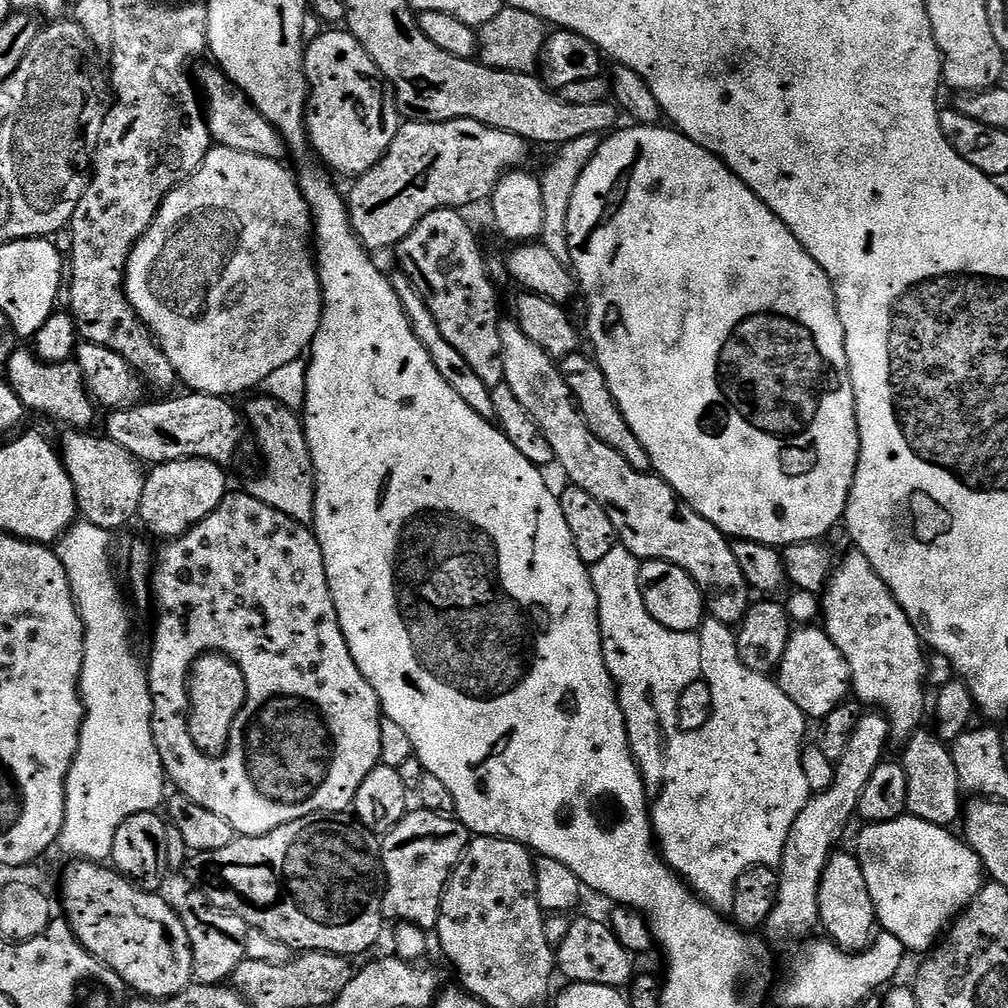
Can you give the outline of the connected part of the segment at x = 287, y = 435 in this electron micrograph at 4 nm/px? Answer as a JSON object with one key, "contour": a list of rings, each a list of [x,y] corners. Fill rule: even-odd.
{"contour":[[[263,394],[253,395],[252,398],[242,408],[242,412],[251,439],[253,436],[260,447],[260,456],[264,459],[264,477],[247,485],[246,491],[248,495],[258,498],[258,502],[266,502],[266,506],[276,512],[286,514],[299,524],[311,525],[316,497],[316,471],[310,458],[301,417]]]}

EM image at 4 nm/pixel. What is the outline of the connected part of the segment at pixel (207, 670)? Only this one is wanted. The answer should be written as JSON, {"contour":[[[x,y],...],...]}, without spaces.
{"contour":[[[208,653],[196,660],[189,673],[188,725],[191,738],[200,752],[212,759],[225,755],[236,718],[248,704],[248,687],[241,668],[220,653]]]}

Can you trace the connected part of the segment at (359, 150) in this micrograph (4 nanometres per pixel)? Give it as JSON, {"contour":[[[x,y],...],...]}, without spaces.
{"contour":[[[324,30],[321,36],[316,36],[313,40],[311,37],[304,50],[304,73],[309,87],[306,127],[311,149],[325,160],[321,161],[333,173],[341,172],[349,178],[366,174],[366,170],[373,168],[386,154],[402,123],[392,85],[384,77],[382,70],[378,70],[378,66],[358,42],[358,38],[354,38],[347,30]]]}

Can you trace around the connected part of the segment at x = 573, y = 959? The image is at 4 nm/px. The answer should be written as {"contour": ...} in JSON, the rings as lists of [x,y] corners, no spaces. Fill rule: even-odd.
{"contour":[[[584,916],[573,919],[566,938],[562,938],[560,944],[555,945],[556,967],[559,975],[565,976],[565,981],[574,984],[597,984],[598,986],[610,986],[623,989],[631,985],[634,979],[632,972],[633,953],[618,942],[618,938],[612,933],[611,927],[600,920],[591,920]]]}

